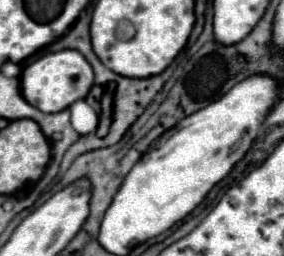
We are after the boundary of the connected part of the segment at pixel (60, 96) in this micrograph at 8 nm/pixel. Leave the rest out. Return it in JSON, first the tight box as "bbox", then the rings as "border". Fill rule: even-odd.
{"bbox":[21,50,93,114],"border":[[[77,50],[49,52],[49,54],[39,56],[37,60],[33,60],[21,72],[23,98],[31,106],[39,108],[45,114],[53,114],[53,112],[65,110],[73,102],[85,98],[89,88],[91,88],[91,84],[93,84],[93,70],[91,70],[89,62],[83,58],[83,54],[79,54]]]}

